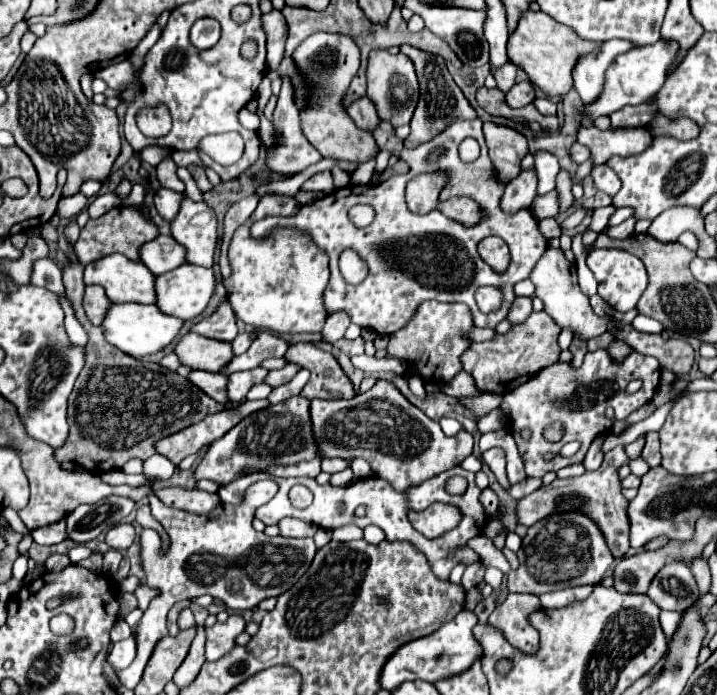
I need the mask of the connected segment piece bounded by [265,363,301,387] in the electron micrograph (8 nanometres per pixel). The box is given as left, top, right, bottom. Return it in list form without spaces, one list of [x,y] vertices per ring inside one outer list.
[[[289,363],[289,365],[285,365],[283,369],[269,371],[269,373],[267,373],[267,377],[265,377],[265,383],[267,383],[267,385],[271,385],[271,387],[279,387],[279,385],[283,385],[283,383],[291,381],[291,379],[293,379],[293,375],[295,375],[299,369],[301,369],[301,367],[297,367],[297,365],[293,365],[293,363]]]

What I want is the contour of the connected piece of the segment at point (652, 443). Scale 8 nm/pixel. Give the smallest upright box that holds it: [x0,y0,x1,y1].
[643,433,661,467]

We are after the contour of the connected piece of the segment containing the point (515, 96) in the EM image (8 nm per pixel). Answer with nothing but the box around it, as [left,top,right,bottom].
[505,81,535,109]

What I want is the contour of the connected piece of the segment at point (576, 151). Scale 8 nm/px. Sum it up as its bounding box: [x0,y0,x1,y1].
[569,143,589,165]

